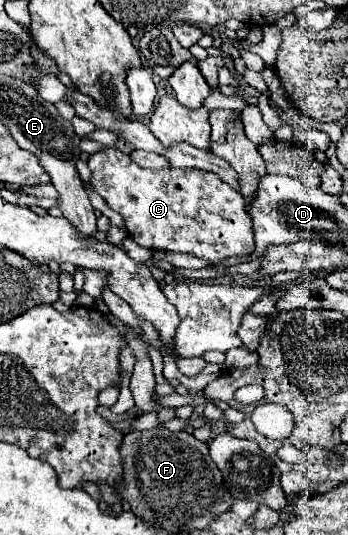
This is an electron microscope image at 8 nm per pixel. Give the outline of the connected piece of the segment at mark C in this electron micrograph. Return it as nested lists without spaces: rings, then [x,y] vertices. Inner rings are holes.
[[[107,147],[89,155],[89,169],[93,173],[91,185],[95,193],[99,193],[107,205],[117,211],[125,219],[125,227],[129,237],[147,249],[161,249],[161,251],[175,251],[175,253],[189,253],[199,259],[217,263],[233,255],[251,255],[255,251],[253,241],[253,225],[245,211],[245,201],[241,195],[227,185],[219,175],[201,169],[143,169],[131,161],[131,157],[115,147]]]

